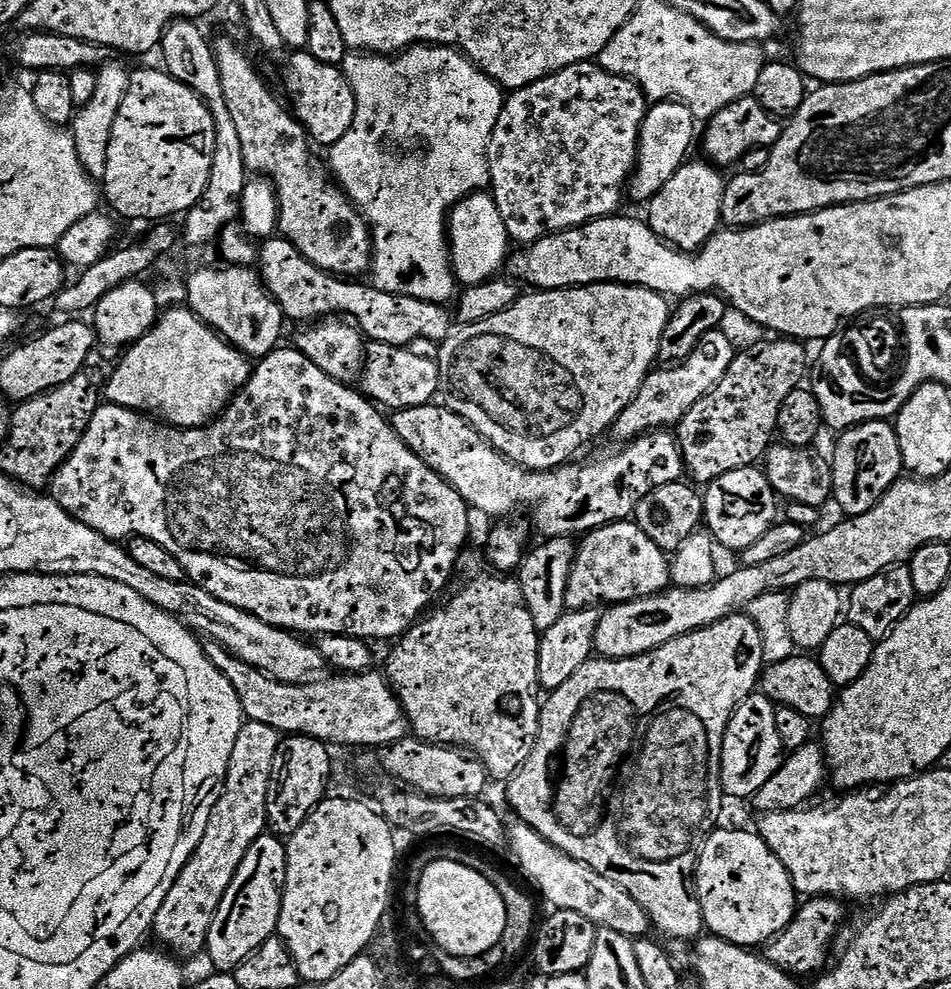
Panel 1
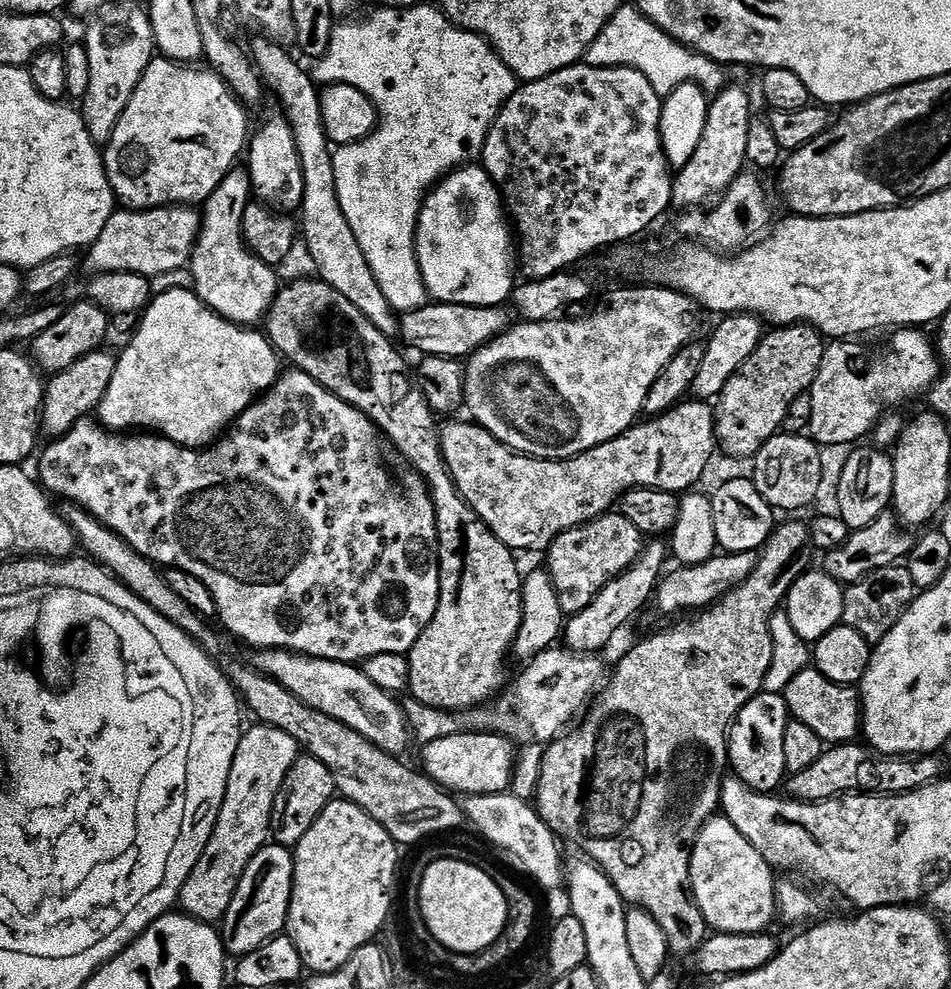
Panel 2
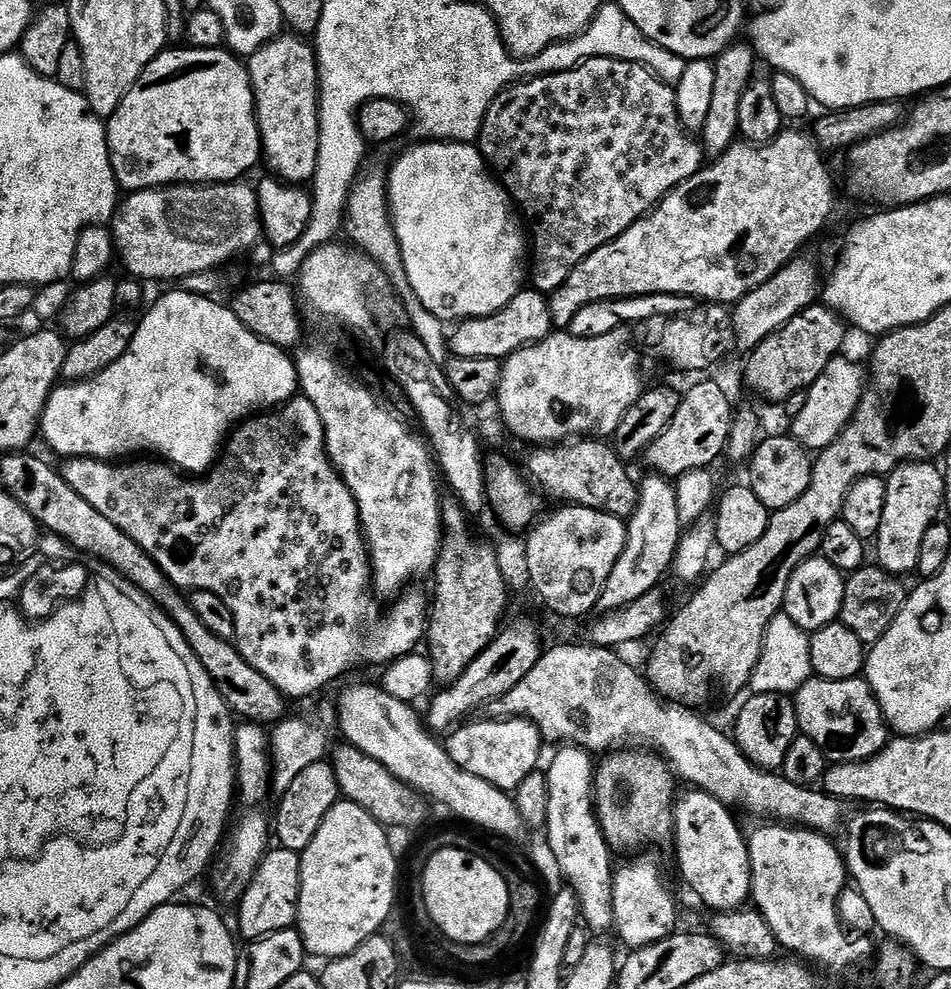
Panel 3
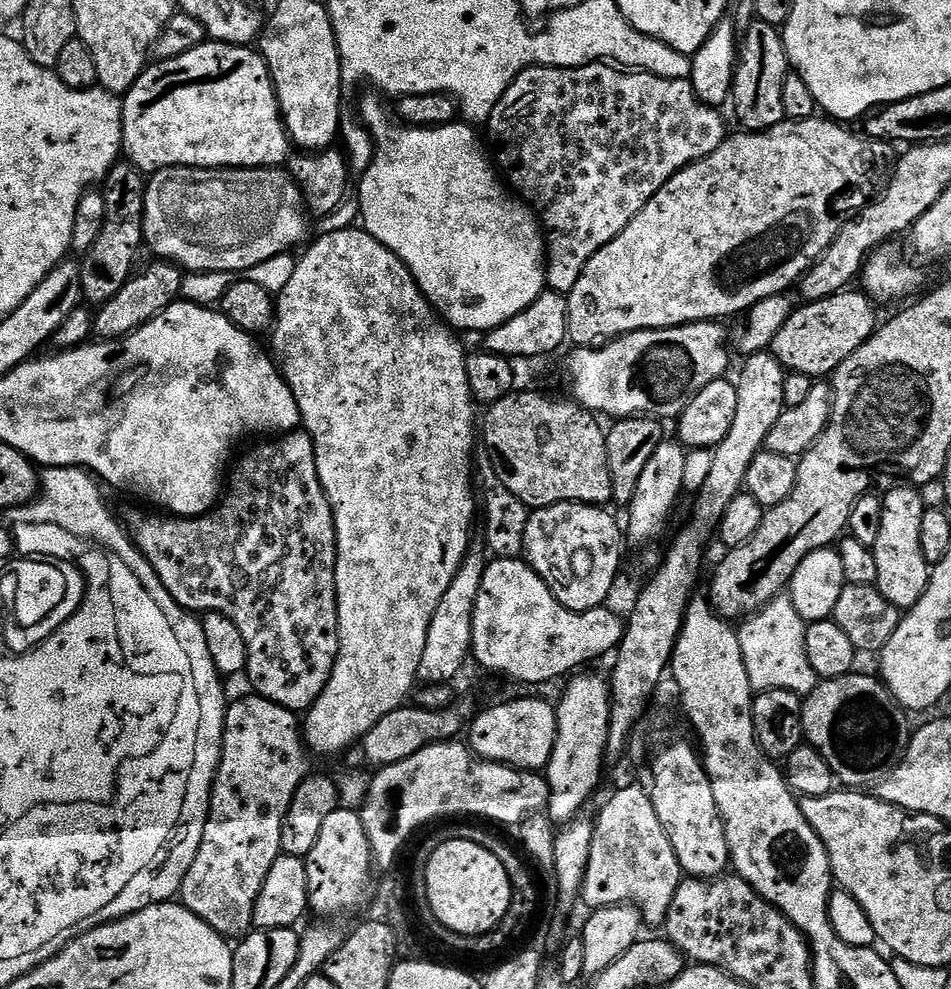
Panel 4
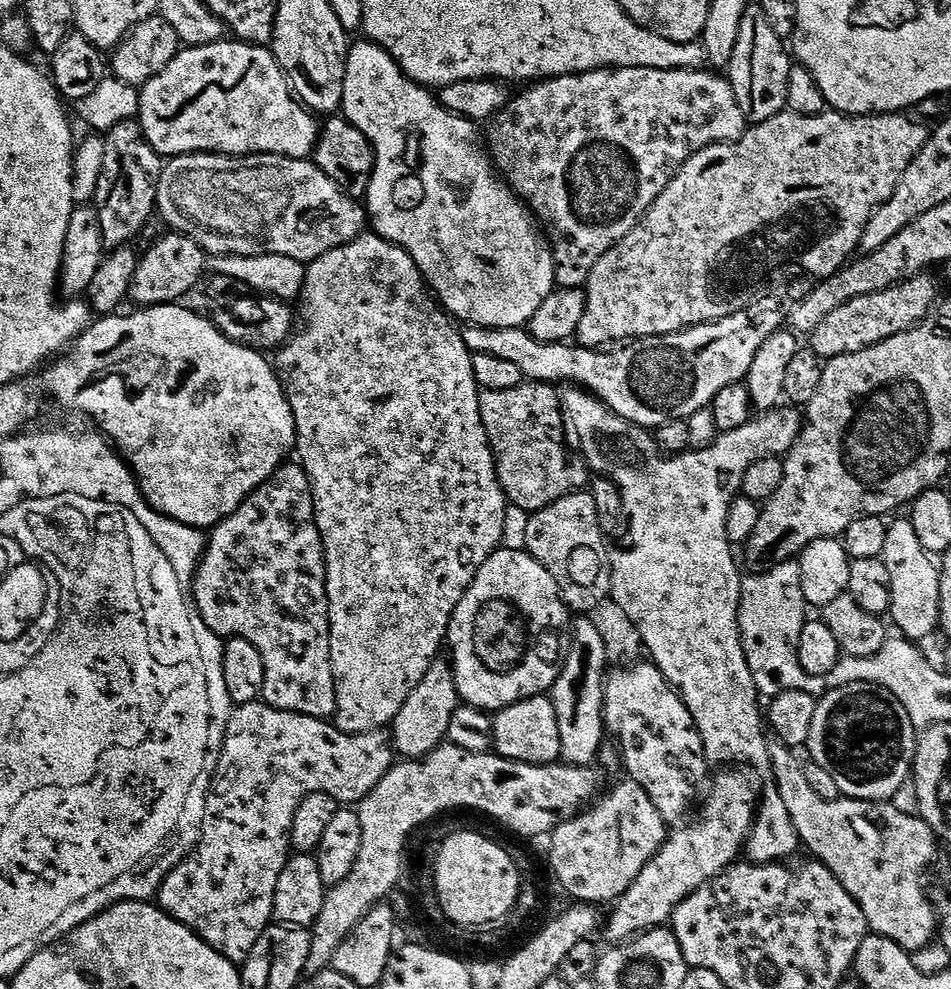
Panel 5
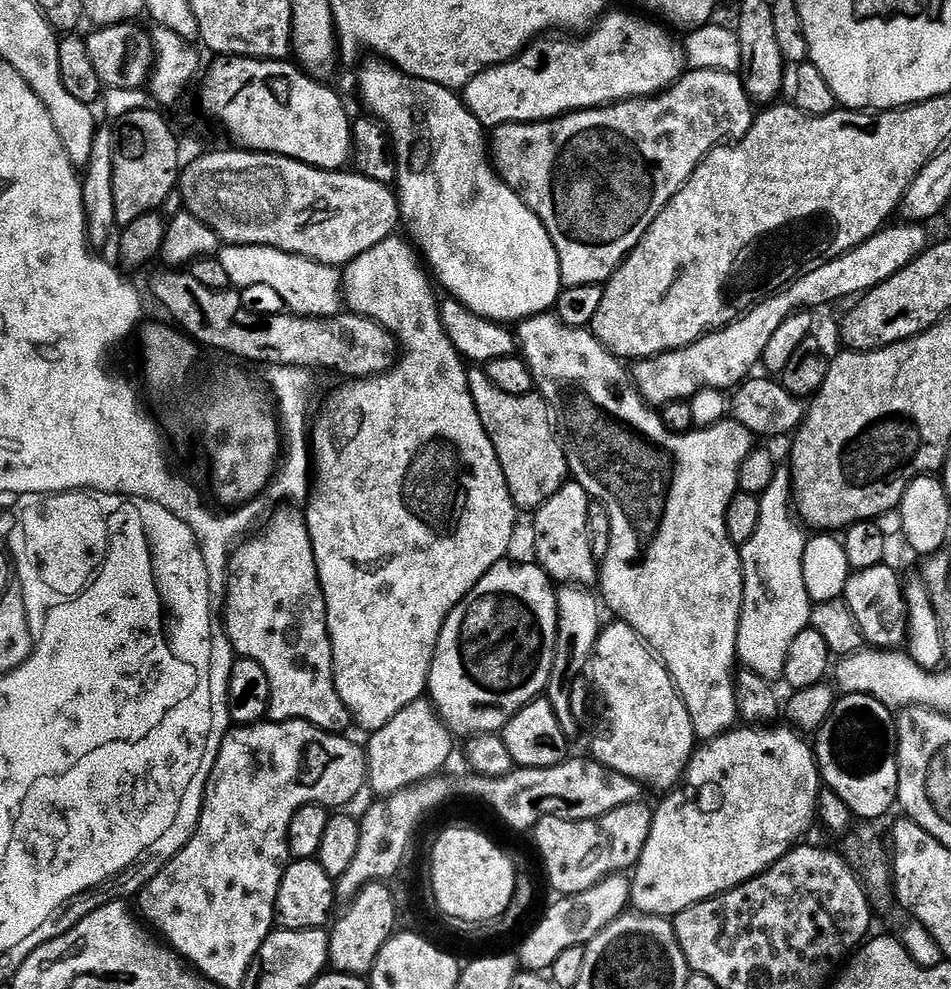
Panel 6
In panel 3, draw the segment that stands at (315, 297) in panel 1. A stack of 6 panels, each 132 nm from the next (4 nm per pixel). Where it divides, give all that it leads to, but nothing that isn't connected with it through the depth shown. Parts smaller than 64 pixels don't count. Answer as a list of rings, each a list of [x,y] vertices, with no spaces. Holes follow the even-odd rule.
[[[522,288],[518,295],[502,310],[482,319],[461,321],[449,337],[449,351],[458,357],[464,358],[494,358],[507,359],[518,349],[527,348],[536,344],[553,332],[552,315],[549,312],[547,297],[533,288]]]

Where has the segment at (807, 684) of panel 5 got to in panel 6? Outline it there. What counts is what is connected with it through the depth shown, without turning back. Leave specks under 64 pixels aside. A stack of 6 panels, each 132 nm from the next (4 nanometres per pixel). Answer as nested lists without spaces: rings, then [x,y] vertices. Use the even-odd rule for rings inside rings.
[[[777,471],[774,482],[770,482],[760,497],[758,530],[754,530],[750,546],[739,545],[740,561],[744,567],[744,605],[738,630],[738,656],[745,669],[771,682],[783,677],[790,646],[794,638],[809,627],[814,607],[808,598],[806,578],[802,572],[802,558],[809,537],[804,536],[805,525],[792,517],[791,504],[793,508],[793,477],[787,471]]]

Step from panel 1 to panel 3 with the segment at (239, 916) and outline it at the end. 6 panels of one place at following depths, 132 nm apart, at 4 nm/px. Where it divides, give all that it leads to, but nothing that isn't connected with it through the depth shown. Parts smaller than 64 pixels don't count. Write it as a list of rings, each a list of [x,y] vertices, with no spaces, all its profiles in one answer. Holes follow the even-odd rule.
[[[276,846],[265,852],[244,895],[238,901],[240,932],[245,941],[263,940],[293,927],[300,897],[300,853]]]

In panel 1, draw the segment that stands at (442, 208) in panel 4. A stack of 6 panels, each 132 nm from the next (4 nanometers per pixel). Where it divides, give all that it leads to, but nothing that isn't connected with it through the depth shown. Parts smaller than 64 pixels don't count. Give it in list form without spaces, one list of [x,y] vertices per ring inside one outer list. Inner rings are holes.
[[[488,194],[468,196],[452,209],[448,222],[448,238],[452,253],[452,271],[456,273],[457,281],[464,286],[488,283],[499,273],[496,271],[503,264],[505,267],[510,256],[510,241],[502,222],[502,214],[498,214],[498,206]]]

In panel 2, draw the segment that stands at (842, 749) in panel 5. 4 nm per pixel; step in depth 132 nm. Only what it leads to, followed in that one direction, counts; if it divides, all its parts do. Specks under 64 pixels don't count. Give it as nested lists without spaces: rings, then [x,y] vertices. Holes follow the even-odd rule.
[[[809,666],[792,679],[782,695],[788,703],[791,719],[810,726],[810,730],[814,730],[825,745],[847,744],[861,735],[862,709],[855,687],[830,682],[815,667]]]

